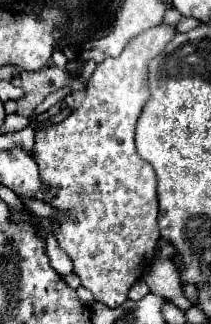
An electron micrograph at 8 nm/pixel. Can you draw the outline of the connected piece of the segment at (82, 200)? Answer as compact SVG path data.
M152 27L136 39L132 39L120 57L102 61L92 73L86 85L86 99L78 109L64 117L56 125L48 125L34 135L34 159L40 167L42 181L48 185L46 195L38 191L38 201L44 201L60 211L52 221L58 223L54 237L60 249L70 257L74 273L82 279L82 287L92 291L98 303L106 307L118 307L128 299L130 287L142 279L144 269L154 261L158 253L158 197L156 197L156 173L142 157L136 155L134 129L140 117L142 105L148 101L148 67L146 63L162 53L162 47L176 35L172 27Z

